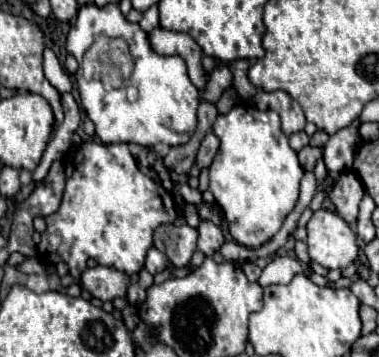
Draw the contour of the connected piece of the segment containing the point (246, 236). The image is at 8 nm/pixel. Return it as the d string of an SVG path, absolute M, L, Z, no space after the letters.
M235 105L229 113L217 117L213 133L219 137L221 147L209 167L209 191L223 209L231 237L245 247L259 249L293 211L299 199L303 167L289 147L275 111Z

